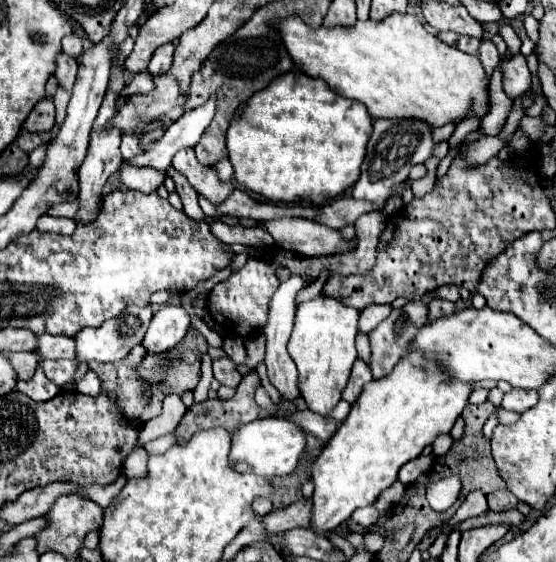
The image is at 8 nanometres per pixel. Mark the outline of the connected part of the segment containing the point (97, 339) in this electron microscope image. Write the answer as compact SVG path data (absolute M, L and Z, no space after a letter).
M129 305L129 307L125 307L125 311L121 315L117 315L117 319L109 319L101 327L95 327L95 329L87 327L85 331L79 331L75 335L77 361L81 361L81 363L87 363L87 361L99 361L99 363L121 361L135 345L141 343L151 319L153 319L153 309L151 307Z

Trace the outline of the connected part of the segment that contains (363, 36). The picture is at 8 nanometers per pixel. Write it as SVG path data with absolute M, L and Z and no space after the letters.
M393 13L393 15L389 15L387 19L383 19L381 23L373 23L373 21L369 19L369 21L365 21L365 23L357 21L355 27L333 27L333 29L319 27L317 31L315 31L315 29L309 29L299 17L287 17L287 19L283 19L283 21L277 23L277 29L281 31L281 37L285 39L285 47L287 47L289 55L293 57L293 61L295 61L297 65L301 65L301 69L303 69L309 77L321 77L335 93L339 93L339 95L343 95L343 97L349 97L349 99L361 101L361 103L367 107L367 111L369 111L369 115L371 115L373 119L421 119L421 121L425 121L429 127L437 129L437 127L443 127L443 125L447 125L447 123L461 123L461 121L467 119L467 117L485 117L485 115L489 113L489 77L487 77L487 73L483 71L479 59L477 59L475 55L467 55L467 53L463 53L463 51L459 51L459 49L455 49L455 47L445 45L443 41L439 41L437 37L433 37L431 33L427 33L425 27L419 23L419 19L413 17L413 15L409 15L409 13L405 13L405 15Z

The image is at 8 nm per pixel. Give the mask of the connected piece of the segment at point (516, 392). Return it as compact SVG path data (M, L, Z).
M513 389L511 393L507 393L503 397L503 403L501 407L503 409L509 409L509 411L515 411L515 413L523 413L531 407L535 407L539 401L539 395L537 391L527 391L527 389Z

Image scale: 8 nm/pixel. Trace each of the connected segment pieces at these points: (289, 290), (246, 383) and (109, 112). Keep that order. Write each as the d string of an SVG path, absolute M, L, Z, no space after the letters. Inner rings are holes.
M291 275L285 283L281 283L279 289L275 291L273 299L271 299L269 321L263 327L263 333L267 335L267 355L265 355L267 377L269 377L271 385L281 393L281 403L277 407L279 407L279 413L283 417L289 417L291 413L297 411L297 407L293 403L299 397L299 391L297 391L297 367L295 367L293 359L287 353L287 341L289 341L289 335L291 335L291 329L293 329L293 321L295 321L295 295L297 295L299 289L303 289L307 285L309 283L305 279L301 279L299 275Z
M249 371L249 373L243 377L243 381L239 383L237 393L235 393L233 399L229 399L229 401L221 401L221 399L207 399L207 401L203 401L203 403L193 403L193 405L187 409L187 413L183 415L183 419L179 421L177 429L173 431L173 435L177 437L177 445L187 443L187 441L193 437L193 433L203 431L203 429L223 427L225 431L229 431L229 435L233 435L235 429L237 429L239 425L249 423L249 421L255 421L255 419L259 417L259 407L257 407L253 395L255 395L255 389L257 389L259 385L261 385L261 381L259 381L257 371Z
M115 67L111 69L111 83L109 83L109 89L107 89L107 95L103 99L103 105L99 109L99 115L93 123L93 131L91 131L91 145L89 145L89 151L87 151L87 157L79 169L79 211L75 215L75 223L77 225L91 225L95 223L97 219L97 211L99 211L99 203L101 203L101 193L103 193L103 187L105 187L105 181L109 179L109 175L113 175L115 171L119 171L119 167L123 165L123 157L121 157L121 151L119 151L119 145L121 145L121 135L117 129L105 129L105 125L113 119L113 115L117 113L115 109L115 101L117 101L117 95L119 91L125 87L125 81L123 81L123 69Z

